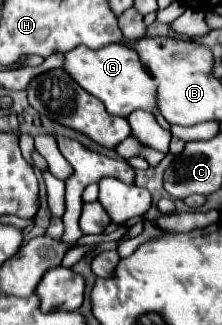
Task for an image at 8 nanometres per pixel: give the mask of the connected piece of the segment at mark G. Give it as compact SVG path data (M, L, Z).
M121 43L105 45L97 51L87 49L87 47L75 47L73 51L65 53L65 63L63 69L69 73L69 77L81 85L87 93L103 101L109 113L127 117L135 109L145 109L151 111L157 122L166 130L170 131L170 124L159 115L155 107L155 81L149 77L149 73L139 65L139 57L135 51L123 47Z

